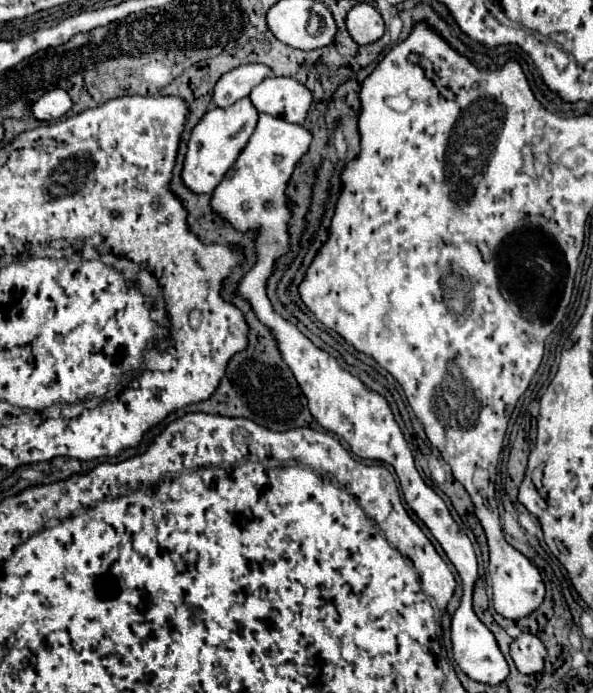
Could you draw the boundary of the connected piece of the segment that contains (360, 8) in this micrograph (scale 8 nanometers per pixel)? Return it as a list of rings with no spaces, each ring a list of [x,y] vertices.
[[[362,1],[362,3],[356,3],[348,11],[346,29],[348,29],[348,33],[352,35],[352,39],[356,43],[366,45],[366,43],[378,41],[382,37],[382,33],[384,33],[384,21],[382,21],[378,9],[372,3]]]

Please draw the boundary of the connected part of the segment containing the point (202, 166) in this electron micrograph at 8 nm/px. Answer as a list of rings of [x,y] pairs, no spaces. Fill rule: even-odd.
[[[248,97],[236,101],[226,109],[220,109],[220,107],[208,109],[208,113],[204,113],[204,117],[196,123],[196,127],[190,133],[188,151],[186,151],[184,169],[182,169],[184,185],[196,195],[212,193],[214,187],[220,183],[220,179],[226,175],[226,171],[234,165],[238,153],[246,145],[248,137],[252,135],[256,121],[258,121],[258,111],[254,109]]]

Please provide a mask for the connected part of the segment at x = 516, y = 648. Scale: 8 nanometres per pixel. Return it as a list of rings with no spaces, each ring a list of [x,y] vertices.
[[[522,633],[516,637],[510,645],[510,657],[514,659],[516,667],[524,675],[540,673],[544,669],[544,657],[546,657],[546,647],[544,643],[530,633]]]

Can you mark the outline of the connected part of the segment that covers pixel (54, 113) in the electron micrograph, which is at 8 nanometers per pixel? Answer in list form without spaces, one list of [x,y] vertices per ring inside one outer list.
[[[54,89],[44,93],[44,97],[40,97],[36,105],[32,105],[32,113],[38,121],[56,121],[62,115],[66,115],[70,107],[72,107],[70,95],[62,89]]]

